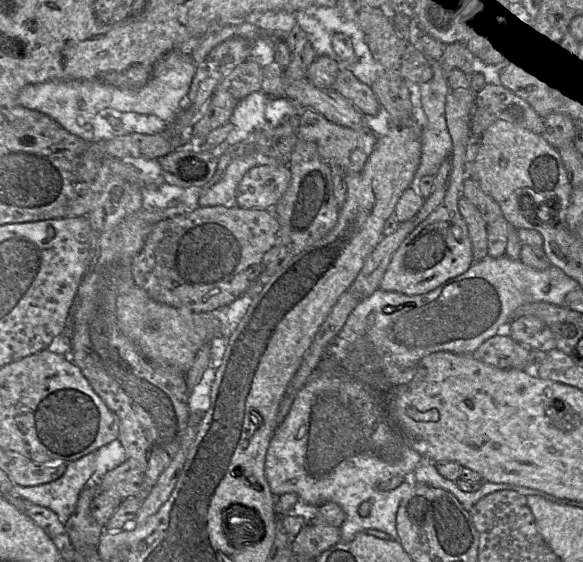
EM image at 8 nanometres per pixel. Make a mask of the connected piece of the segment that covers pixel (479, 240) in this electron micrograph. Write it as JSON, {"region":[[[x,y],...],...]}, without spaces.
{"region":[[[466,198],[458,202],[458,208],[466,223],[471,240],[474,262],[481,261],[488,255],[487,223],[479,210]]]}

